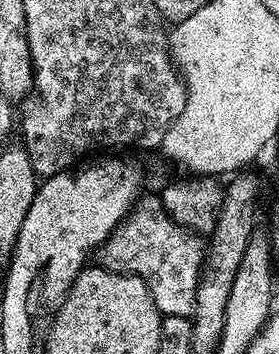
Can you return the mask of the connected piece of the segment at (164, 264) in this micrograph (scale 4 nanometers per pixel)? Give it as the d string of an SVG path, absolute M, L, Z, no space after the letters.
M160 195L143 196L133 204L105 241L104 263L112 272L125 272L128 276L144 280L162 316L192 317L206 245L196 232L188 232L174 222L167 214Z

